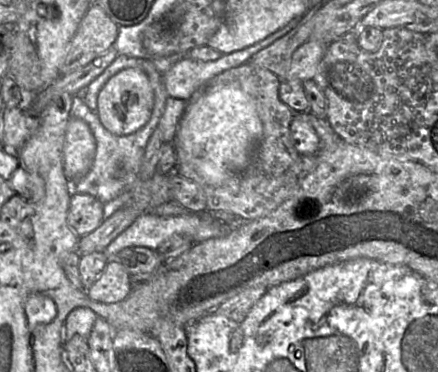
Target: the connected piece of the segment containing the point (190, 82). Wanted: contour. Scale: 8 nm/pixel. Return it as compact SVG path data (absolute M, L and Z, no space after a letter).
M261 40L242 50L222 54L214 61L203 62L182 57L162 75L167 94L188 102L194 92L212 78L247 63L256 53L268 46L270 46L270 41Z

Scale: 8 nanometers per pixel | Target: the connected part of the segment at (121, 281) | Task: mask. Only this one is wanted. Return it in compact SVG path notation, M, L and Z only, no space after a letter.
M108 261L104 271L90 286L86 294L95 302L115 304L126 299L131 288L131 275L123 265L115 261Z

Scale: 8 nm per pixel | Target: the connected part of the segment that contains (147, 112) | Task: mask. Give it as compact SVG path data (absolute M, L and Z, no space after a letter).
M136 68L120 71L102 87L97 99L97 116L112 134L129 135L142 128L150 119L154 106L154 93L147 75Z

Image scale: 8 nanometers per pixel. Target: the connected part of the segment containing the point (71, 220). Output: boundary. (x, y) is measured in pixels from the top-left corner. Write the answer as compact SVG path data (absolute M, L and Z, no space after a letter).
M73 193L67 215L67 223L73 232L82 237L98 228L104 221L104 204L97 198Z

